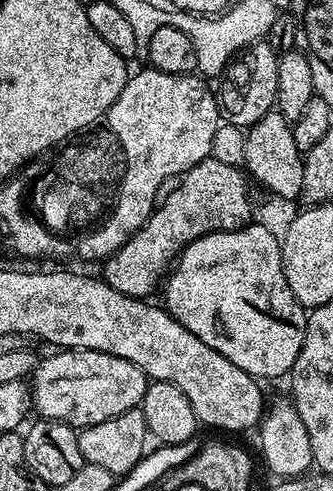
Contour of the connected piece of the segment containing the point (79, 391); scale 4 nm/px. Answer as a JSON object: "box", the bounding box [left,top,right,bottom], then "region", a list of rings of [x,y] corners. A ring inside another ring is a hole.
{"box":[31,350,147,428],"region":[[[62,350],[50,358],[42,357],[31,375],[31,406],[42,419],[53,418],[68,426],[80,428],[103,424],[119,412],[136,410],[141,405],[147,379],[131,360],[111,356],[98,350]]]}

